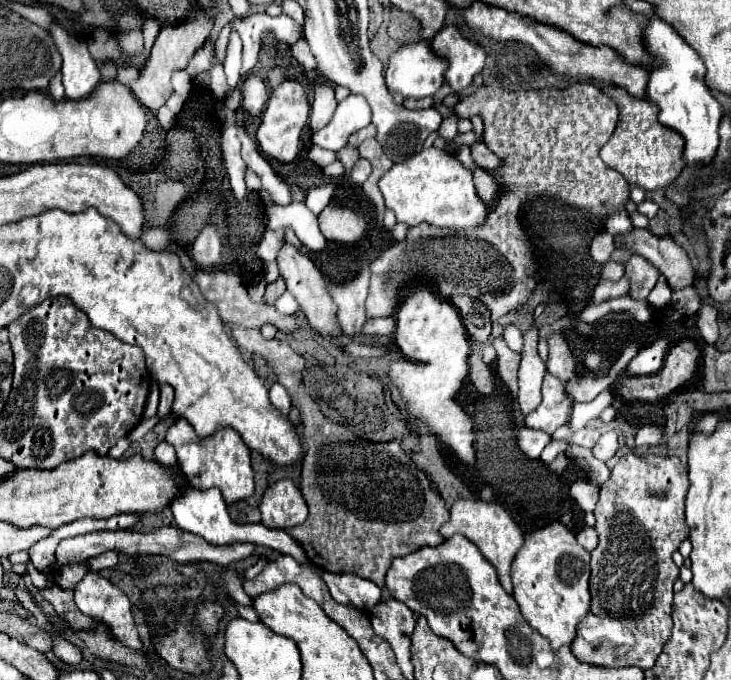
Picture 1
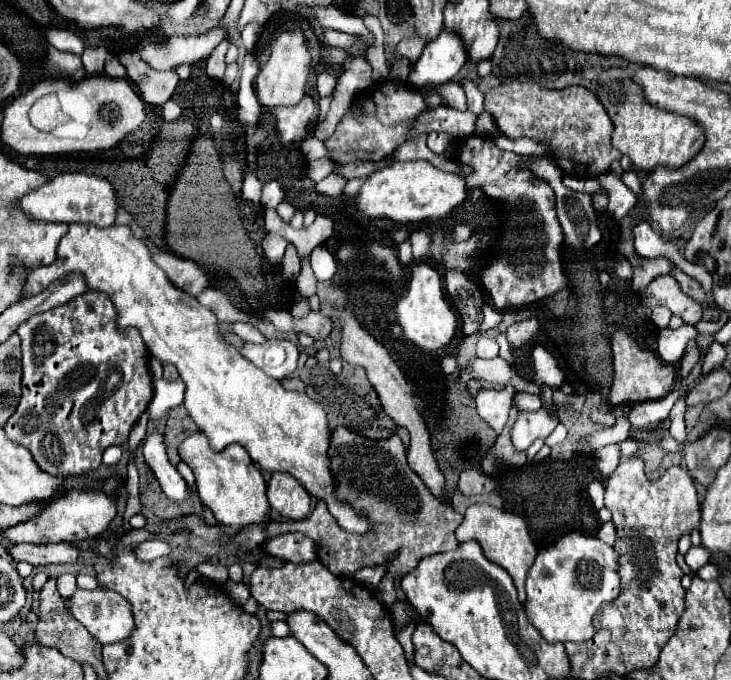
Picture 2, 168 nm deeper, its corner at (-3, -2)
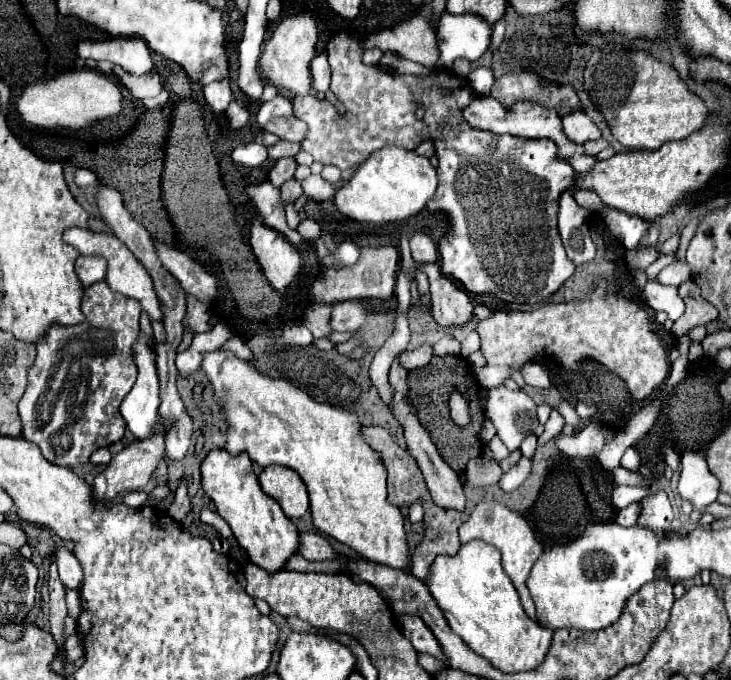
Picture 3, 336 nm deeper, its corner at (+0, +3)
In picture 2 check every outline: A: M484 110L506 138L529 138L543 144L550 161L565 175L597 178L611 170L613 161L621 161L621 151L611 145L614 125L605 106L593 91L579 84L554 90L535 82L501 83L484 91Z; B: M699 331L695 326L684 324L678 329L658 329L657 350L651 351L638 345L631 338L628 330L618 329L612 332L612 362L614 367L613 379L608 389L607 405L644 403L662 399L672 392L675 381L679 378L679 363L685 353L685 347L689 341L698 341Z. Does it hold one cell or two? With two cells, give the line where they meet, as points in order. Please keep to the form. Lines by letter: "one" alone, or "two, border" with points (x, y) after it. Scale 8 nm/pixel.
A: one
B: two, border (656, 351), (655, 353), (661, 361), (678, 365)

